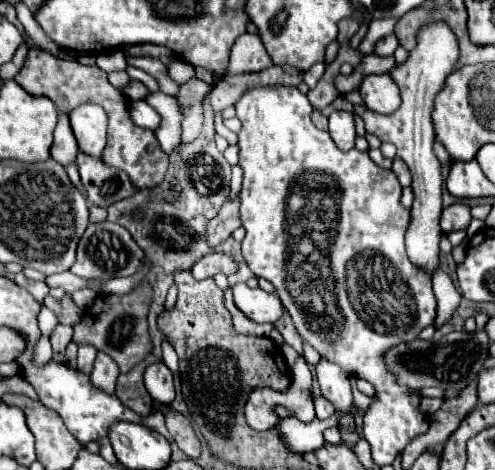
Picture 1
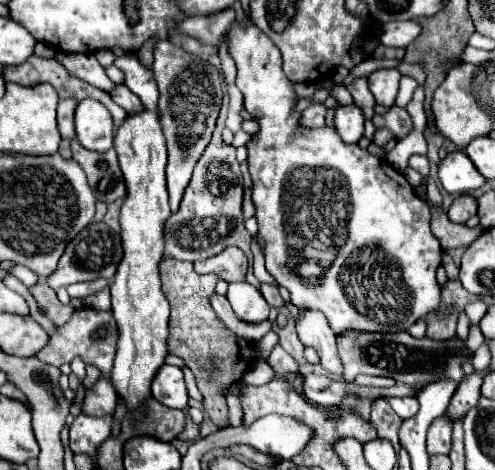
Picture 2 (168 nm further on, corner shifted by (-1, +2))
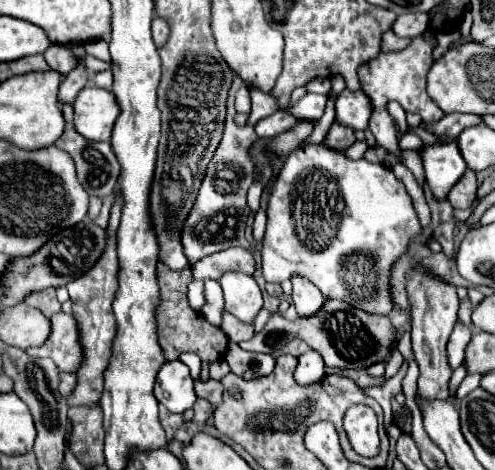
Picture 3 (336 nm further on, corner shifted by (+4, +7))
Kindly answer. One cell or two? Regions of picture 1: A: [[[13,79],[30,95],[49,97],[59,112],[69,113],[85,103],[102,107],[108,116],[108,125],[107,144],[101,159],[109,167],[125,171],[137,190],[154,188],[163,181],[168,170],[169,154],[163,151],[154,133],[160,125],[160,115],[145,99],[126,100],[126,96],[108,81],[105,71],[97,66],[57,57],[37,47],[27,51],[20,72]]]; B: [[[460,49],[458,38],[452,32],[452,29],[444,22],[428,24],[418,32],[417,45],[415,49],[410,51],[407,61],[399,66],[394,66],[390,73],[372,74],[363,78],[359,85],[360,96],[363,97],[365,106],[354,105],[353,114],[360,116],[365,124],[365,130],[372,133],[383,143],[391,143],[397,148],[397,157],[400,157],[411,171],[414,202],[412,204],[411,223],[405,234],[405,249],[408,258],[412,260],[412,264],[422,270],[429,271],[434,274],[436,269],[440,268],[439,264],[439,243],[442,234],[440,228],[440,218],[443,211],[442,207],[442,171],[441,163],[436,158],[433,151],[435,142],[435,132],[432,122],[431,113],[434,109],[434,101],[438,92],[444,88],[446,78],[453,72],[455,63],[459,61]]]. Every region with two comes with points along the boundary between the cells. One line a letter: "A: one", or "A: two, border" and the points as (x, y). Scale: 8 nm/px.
A: two, border (129, 101), (128, 114), (130, 119), (139, 126), (153, 130)
B: two, border (389, 73), (398, 87), (400, 104), (389, 113), (374, 112), (364, 106)

